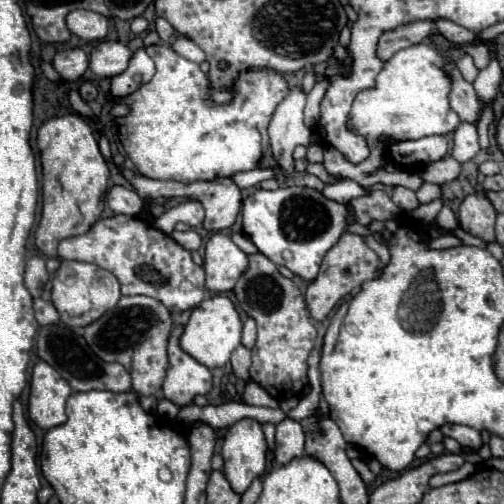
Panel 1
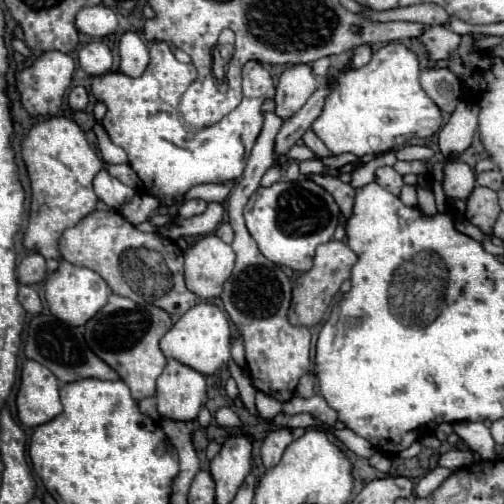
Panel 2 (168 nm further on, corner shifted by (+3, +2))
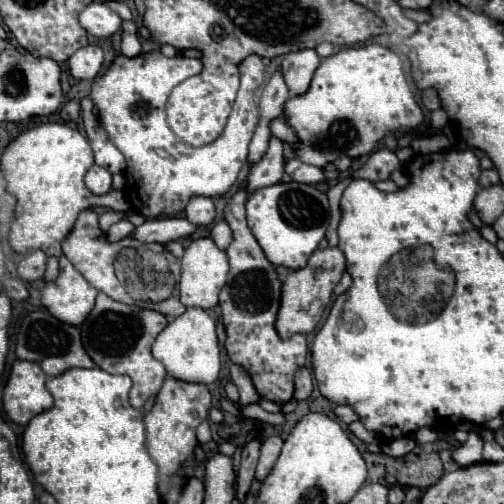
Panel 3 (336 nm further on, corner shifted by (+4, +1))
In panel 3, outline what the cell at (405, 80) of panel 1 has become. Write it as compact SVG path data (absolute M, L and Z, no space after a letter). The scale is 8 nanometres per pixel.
M368 43L344 47L322 59L308 91L292 95L284 103L284 119L300 141L294 155L308 165L324 167L344 155L352 159L370 155L386 133L414 131L424 115L408 87L398 55L382 45Z

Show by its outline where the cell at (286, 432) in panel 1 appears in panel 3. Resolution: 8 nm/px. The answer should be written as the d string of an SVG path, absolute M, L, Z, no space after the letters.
M268 437L264 439L262 443L262 449L260 449L260 461L258 461L258 467L256 467L256 479L258 481L264 481L266 475L272 471L278 455L280 455L280 449L282 449L282 439L280 437Z

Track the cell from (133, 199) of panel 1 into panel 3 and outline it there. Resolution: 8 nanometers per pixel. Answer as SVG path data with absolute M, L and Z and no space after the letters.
M92 165L88 169L88 173L84 175L84 183L86 187L94 193L94 195L104 195L112 189L112 175L110 171L106 171L100 165Z

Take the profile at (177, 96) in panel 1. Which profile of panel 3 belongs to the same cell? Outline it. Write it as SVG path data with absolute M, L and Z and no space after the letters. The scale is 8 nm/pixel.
M154 49L136 57L118 55L92 83L90 99L98 110L100 125L126 159L124 195L132 211L146 219L178 215L184 211L186 203L198 195L220 197L228 193L248 159L248 145L260 119L254 91L264 83L264 63L258 55L250 55L238 65L240 91L224 133L206 147L190 147L170 131L164 107L170 91L180 81L200 73L202 67L202 61L196 57L178 55L168 59Z

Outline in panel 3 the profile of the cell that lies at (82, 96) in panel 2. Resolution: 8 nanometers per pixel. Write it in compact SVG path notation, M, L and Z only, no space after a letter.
M68 101L68 103L62 107L60 117L62 117L64 121L76 121L76 119L80 117L80 103L76 103L76 101Z

